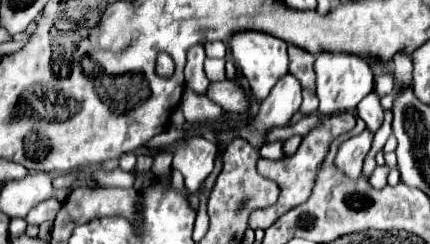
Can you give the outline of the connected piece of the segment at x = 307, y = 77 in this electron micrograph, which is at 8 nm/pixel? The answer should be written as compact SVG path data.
M289 46L289 72L301 82L303 86L303 114L317 112L317 98L315 98L315 72L313 72L313 54L305 52L299 46Z

